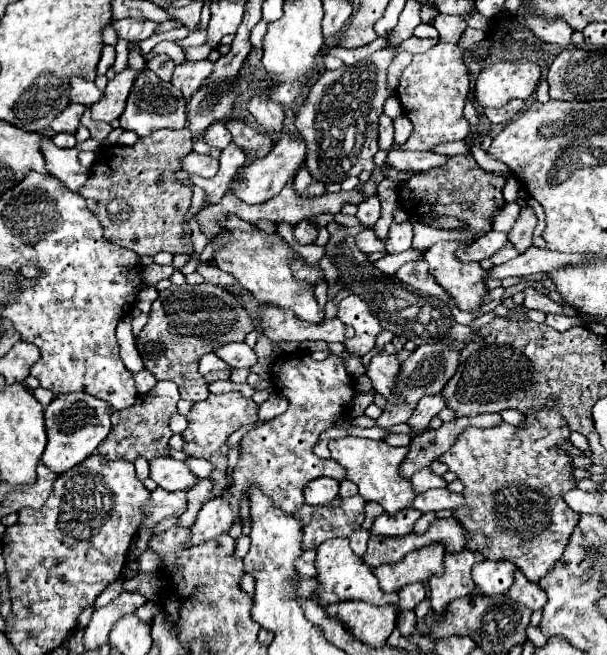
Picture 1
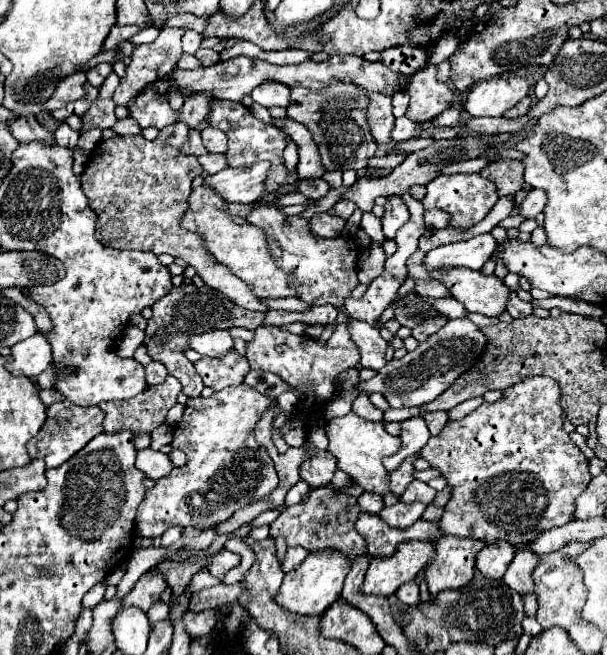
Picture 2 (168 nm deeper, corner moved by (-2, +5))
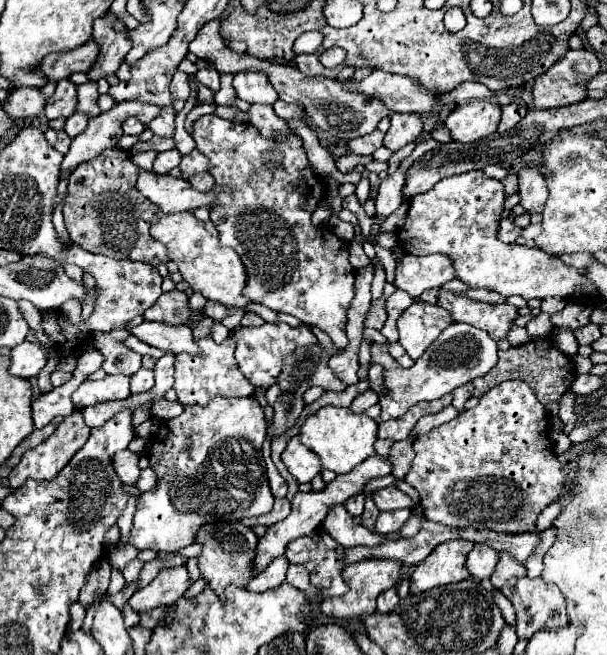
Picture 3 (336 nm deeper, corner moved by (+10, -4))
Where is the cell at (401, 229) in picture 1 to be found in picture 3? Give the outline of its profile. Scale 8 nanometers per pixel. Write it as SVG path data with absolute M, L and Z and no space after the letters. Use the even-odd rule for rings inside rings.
M397 170L395 174L387 176L385 180L381 180L379 184L379 192L375 198L375 208L377 208L377 216L381 218L389 218L401 204L403 194L401 194L401 186L405 180L405 172L407 170Z

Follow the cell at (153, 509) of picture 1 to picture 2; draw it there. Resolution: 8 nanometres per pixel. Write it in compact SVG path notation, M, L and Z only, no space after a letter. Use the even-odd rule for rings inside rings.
M245 383L239 387L227 387L223 391L217 391L209 399L205 397L187 399L183 419L173 427L173 441L169 443L173 449L181 449L187 455L187 463L183 467L173 469L171 477L159 479L153 489L147 489L145 499L139 505L135 517L135 525L143 537L161 537L167 531L167 527L173 525L179 525L183 529L195 527L199 531L213 529L219 523L227 521L237 509L255 503L277 489L279 477L273 459L269 457L267 449L255 441L253 433L255 425L269 409L269 405L271 399L267 395L261 395L259 391L255 391Z

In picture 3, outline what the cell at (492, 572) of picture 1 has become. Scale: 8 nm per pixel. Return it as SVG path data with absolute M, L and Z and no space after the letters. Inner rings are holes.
M475 544L475 548L467 556L467 570L473 578L485 580L495 572L495 566L499 562L499 554L489 548L487 544Z

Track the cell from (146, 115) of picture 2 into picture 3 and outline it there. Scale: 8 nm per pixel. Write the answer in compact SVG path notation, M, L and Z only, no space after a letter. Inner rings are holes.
M127 118L127 120L123 122L123 134L137 136L137 134L141 134L145 128L147 128L147 126L145 126L145 124L141 124L141 122L139 122L139 120L135 120L135 118Z

